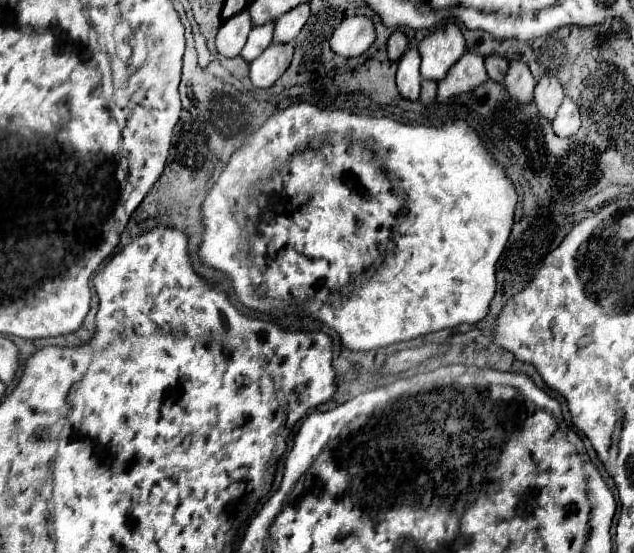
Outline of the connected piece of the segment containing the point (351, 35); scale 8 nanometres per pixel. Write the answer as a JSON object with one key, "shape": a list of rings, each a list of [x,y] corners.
{"shape":[[[367,16],[345,18],[331,36],[331,50],[339,56],[351,58],[363,54],[375,42],[375,26]]]}

